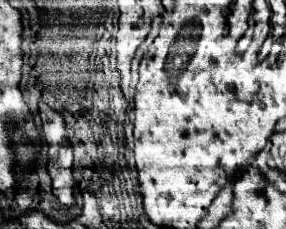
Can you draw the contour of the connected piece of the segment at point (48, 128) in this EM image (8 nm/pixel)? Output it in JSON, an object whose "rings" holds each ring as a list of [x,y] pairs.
{"rings":[[[48,110],[42,116],[42,134],[44,134],[44,140],[50,142],[50,144],[60,144],[60,142],[66,140],[64,120],[62,120],[62,116],[58,112]]]}

